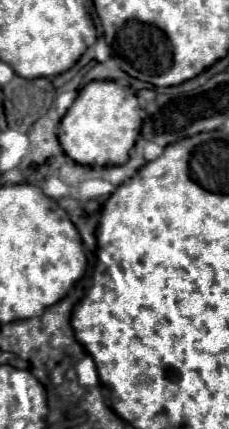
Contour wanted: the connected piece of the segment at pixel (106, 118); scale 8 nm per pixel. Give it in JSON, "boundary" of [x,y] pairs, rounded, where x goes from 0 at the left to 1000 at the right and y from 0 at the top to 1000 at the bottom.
{"boundary":[[[397,189],[258,287],[258,333],[345,385],[537,385],[616,305],[616,249],[572,203],[511,189]]]}

